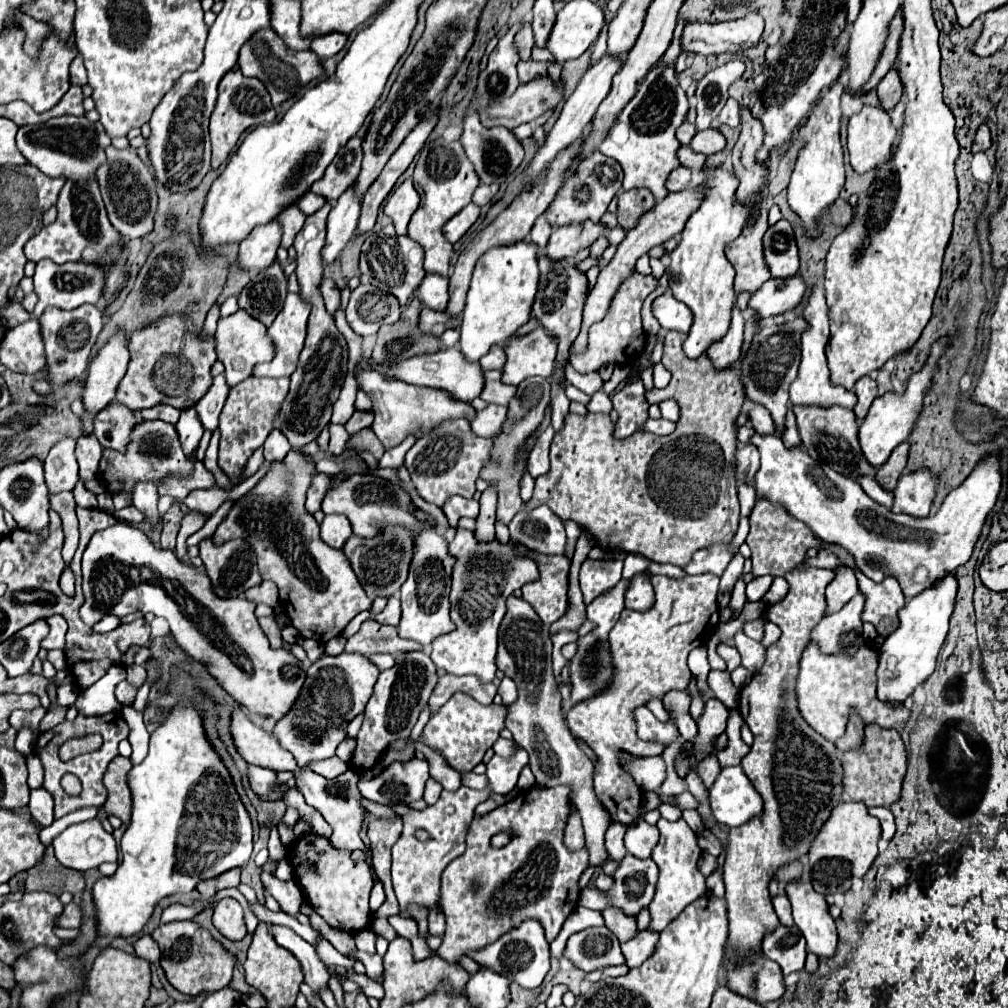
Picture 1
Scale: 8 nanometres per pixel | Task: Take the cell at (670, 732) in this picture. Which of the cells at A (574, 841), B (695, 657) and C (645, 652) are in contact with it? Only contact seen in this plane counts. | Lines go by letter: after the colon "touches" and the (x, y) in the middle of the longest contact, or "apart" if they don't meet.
A: apart
B: apart
C: touches (636, 732)

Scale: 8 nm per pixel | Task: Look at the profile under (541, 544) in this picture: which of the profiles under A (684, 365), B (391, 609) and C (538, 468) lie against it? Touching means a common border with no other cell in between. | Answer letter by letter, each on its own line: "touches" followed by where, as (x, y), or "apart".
A: touches (549, 508)
B: apart
C: apart

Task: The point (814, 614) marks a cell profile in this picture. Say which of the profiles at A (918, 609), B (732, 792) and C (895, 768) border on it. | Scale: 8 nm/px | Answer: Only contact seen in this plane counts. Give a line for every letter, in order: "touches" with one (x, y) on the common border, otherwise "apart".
A: apart
B: touches (758, 793)
C: touches (843, 774)

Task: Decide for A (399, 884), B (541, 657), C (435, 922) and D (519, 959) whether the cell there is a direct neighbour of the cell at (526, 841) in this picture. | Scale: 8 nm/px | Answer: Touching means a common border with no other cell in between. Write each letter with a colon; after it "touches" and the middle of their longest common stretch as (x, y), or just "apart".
A: touches (452, 860)
B: touches (560, 785)
C: touches (445, 920)
D: touches (511, 931)

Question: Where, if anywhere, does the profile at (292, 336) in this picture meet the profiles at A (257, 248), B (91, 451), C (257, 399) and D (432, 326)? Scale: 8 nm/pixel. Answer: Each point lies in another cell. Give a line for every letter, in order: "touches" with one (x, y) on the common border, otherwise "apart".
A: apart
B: apart
C: touches (270, 377)
D: apart

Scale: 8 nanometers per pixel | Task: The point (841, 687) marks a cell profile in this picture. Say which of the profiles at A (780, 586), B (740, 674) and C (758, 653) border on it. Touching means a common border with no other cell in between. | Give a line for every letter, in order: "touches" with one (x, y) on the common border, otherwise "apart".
A: apart
B: apart
C: apart

